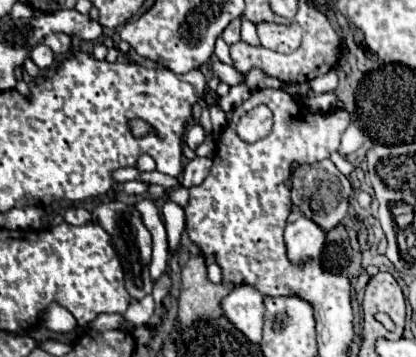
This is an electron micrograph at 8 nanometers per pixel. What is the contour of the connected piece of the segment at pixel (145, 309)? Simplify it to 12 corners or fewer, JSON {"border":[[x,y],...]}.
{"border":[[146,295],[138,305],[130,305],[126,323],[142,327],[154,313],[154,299]]}

